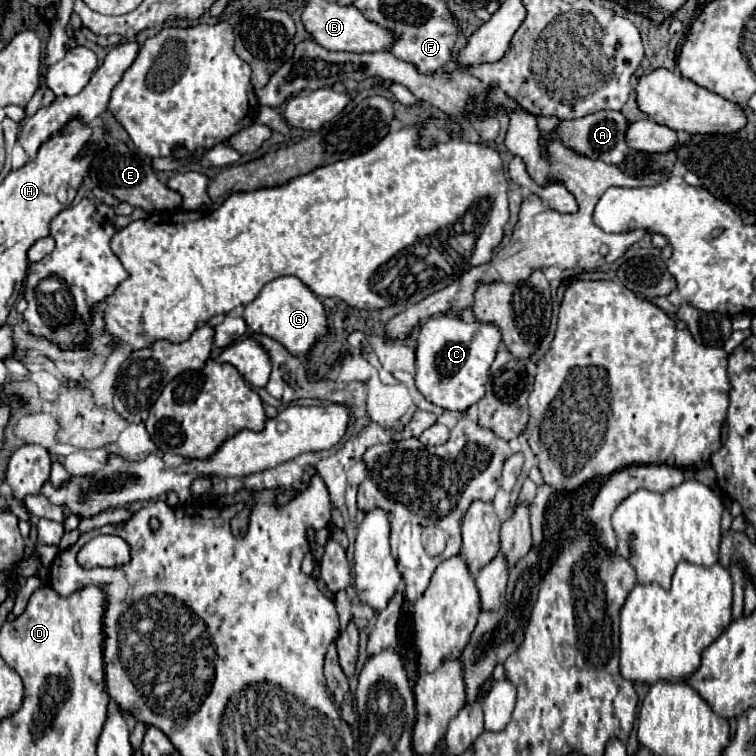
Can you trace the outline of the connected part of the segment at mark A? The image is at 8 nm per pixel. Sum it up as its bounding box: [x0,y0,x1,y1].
[557,110,629,164]

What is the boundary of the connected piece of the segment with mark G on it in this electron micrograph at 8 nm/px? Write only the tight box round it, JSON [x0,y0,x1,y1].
[243,276,329,356]

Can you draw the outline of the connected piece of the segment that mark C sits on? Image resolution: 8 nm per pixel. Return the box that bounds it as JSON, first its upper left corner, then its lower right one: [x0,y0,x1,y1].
[415,314,501,412]

